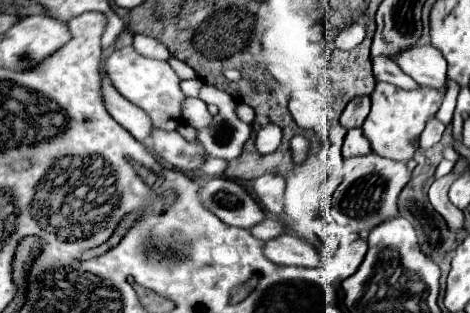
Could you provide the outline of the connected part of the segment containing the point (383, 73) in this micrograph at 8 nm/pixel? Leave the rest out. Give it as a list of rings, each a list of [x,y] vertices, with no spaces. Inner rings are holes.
[[[374,59],[374,77],[376,81],[384,81],[384,83],[392,83],[396,87],[402,87],[402,89],[418,89],[420,85],[410,77],[406,75],[396,63],[388,63],[388,59]]]

